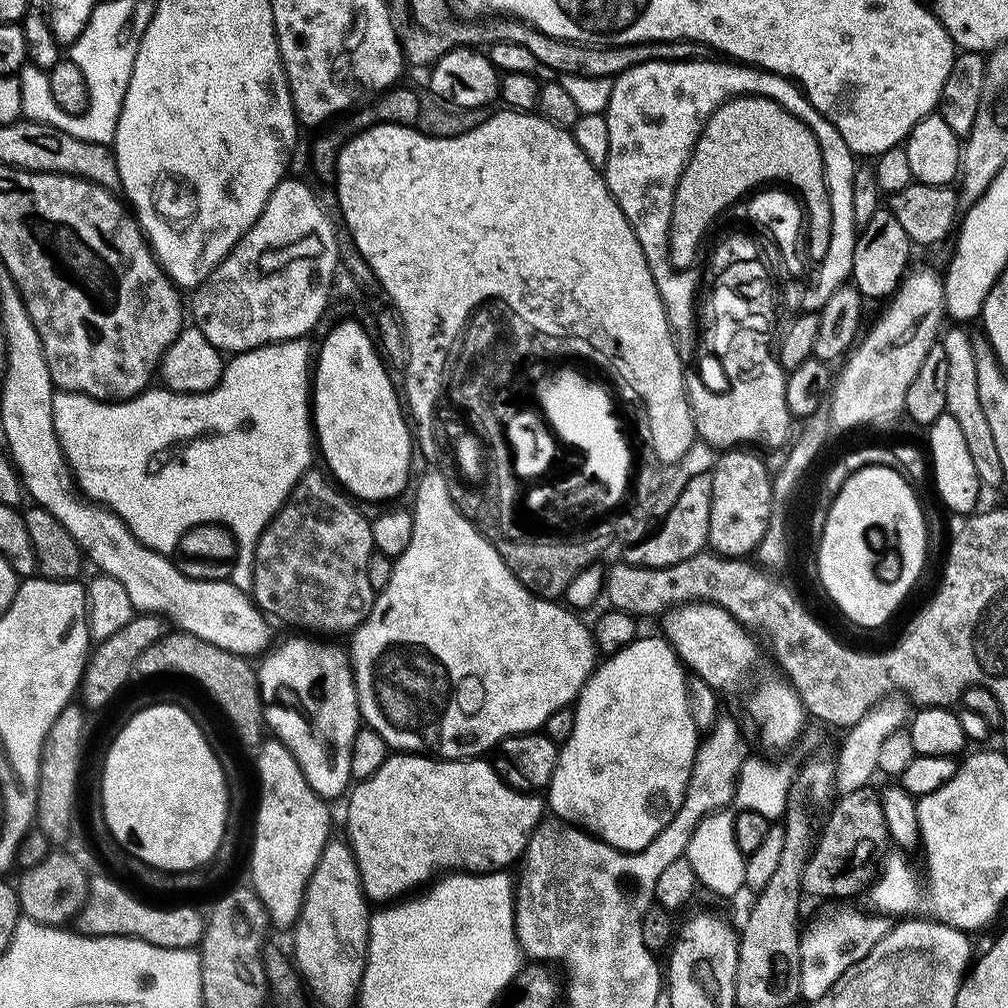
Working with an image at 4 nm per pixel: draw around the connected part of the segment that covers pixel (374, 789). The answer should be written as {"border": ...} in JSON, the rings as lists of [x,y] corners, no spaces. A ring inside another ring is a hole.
{"border":[[[400,752],[399,754],[389,755],[388,760],[382,762],[382,767],[378,769],[378,774],[370,774],[370,778],[351,785],[350,791],[346,796],[347,800],[348,833],[346,833],[346,839],[348,845],[352,848],[354,858],[358,862],[358,870],[362,878],[365,896],[368,897],[369,901],[375,902],[380,906],[387,905],[389,902],[399,901],[401,898],[415,893],[421,886],[427,885],[433,878],[439,877],[449,870],[463,870],[468,874],[479,874],[482,872],[498,872],[511,869],[511,864],[514,863],[513,865],[515,865],[523,857],[526,846],[532,837],[533,830],[539,826],[541,820],[545,819],[546,816],[546,804],[539,795],[519,792],[511,788],[493,770],[491,763],[487,759],[446,760],[443,758],[433,758],[427,754],[413,754],[411,752]]]}

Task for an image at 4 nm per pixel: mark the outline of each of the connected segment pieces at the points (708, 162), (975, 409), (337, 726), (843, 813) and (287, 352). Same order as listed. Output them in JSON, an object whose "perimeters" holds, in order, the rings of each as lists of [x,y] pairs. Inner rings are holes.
{"perimeters":[[[[734,96],[718,106],[712,117],[704,122],[688,164],[676,183],[668,239],[668,257],[675,268],[688,270],[693,267],[692,263],[697,263],[696,236],[700,236],[700,228],[712,220],[716,208],[724,208],[724,204],[728,204],[732,196],[740,196],[748,184],[768,180],[768,176],[780,176],[780,180],[792,180],[792,184],[804,188],[804,196],[808,196],[808,204],[812,204],[814,219],[812,249],[820,261],[826,258],[832,211],[818,138],[814,138],[794,114],[778,106],[778,102],[765,96]]],[[[952,326],[943,333],[942,343],[946,350],[948,360],[948,381],[946,381],[946,412],[958,422],[962,435],[966,438],[966,446],[970,450],[970,459],[974,462],[974,470],[978,474],[981,485],[992,488],[999,486],[1006,480],[1006,473],[1002,470],[1002,461],[998,458],[998,450],[994,443],[992,431],[986,422],[982,405],[978,398],[978,373],[974,367],[974,350],[972,349],[972,336],[967,327]]],[[[304,634],[297,636],[300,636],[297,640],[284,640],[280,645],[277,643],[259,661],[261,664],[258,664],[256,680],[260,684],[260,701],[264,704],[264,723],[267,731],[282,741],[290,754],[294,754],[302,774],[306,774],[306,782],[310,782],[319,796],[332,802],[335,796],[343,797],[353,783],[350,746],[354,746],[354,734],[362,727],[356,677],[352,674],[352,661],[345,649],[343,652],[336,644],[323,644],[320,638],[309,638]]],[[[871,787],[859,788],[840,796],[831,805],[827,813],[828,821],[826,816],[815,837],[811,855],[802,870],[800,887],[805,897],[854,896],[867,889],[874,876],[874,868],[872,872],[868,863],[876,859],[879,861],[890,844],[879,795],[872,791]]],[[[307,339],[281,340],[279,344],[264,344],[260,348],[251,348],[248,352],[237,352],[224,365],[224,373],[209,392],[169,392],[163,386],[145,390],[133,400],[95,400],[82,394],[57,391],[53,395],[54,414],[56,415],[56,433],[60,439],[60,445],[64,451],[64,457],[68,459],[68,466],[81,492],[97,504],[104,505],[150,550],[165,554],[175,553],[180,546],[182,534],[194,526],[203,524],[221,524],[229,528],[236,535],[236,565],[232,567],[232,576],[237,581],[251,581],[254,574],[254,554],[258,546],[258,540],[266,530],[266,526],[280,513],[280,507],[286,502],[286,498],[294,490],[294,486],[302,479],[304,473],[313,467],[314,457],[314,432],[310,427],[310,356],[308,360]]]]}

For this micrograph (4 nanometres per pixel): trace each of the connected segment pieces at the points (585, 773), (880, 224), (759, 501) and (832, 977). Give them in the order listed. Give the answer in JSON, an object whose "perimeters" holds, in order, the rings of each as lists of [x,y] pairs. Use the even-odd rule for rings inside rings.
{"perimeters":[[[[660,634],[641,635],[634,642],[630,642],[630,646],[618,650],[612,656],[601,659],[597,663],[588,681],[585,682],[584,689],[574,701],[574,730],[570,733],[570,738],[566,738],[566,742],[559,745],[558,766],[554,766],[554,778],[548,783],[546,789],[546,804],[555,819],[565,824],[575,824],[577,828],[591,832],[593,836],[597,836],[623,852],[637,852],[650,846],[650,842],[658,838],[658,834],[667,826],[670,818],[678,814],[678,806],[682,806],[684,795],[688,792],[688,783],[698,747],[698,733],[694,726],[694,718],[690,714],[692,700],[688,696],[688,677],[689,673],[681,664],[676,651]]],[[[886,206],[880,207],[874,218],[870,218],[870,222],[866,222],[866,226],[859,229],[854,246],[851,283],[856,285],[856,289],[863,294],[865,301],[880,299],[883,301],[891,297],[909,271],[908,259],[911,258],[912,251],[914,245],[906,234],[906,229],[898,222],[898,218],[894,218],[892,211]]],[[[752,450],[725,451],[712,472],[708,544],[711,551],[719,552],[721,556],[744,558],[755,553],[760,547],[760,539],[766,534],[768,521],[774,515],[773,477],[763,459],[748,451]]],[[[840,912],[837,916],[826,916],[812,925],[810,930],[803,931],[800,939],[800,994],[805,1001],[822,998],[822,994],[826,994],[826,990],[830,990],[830,986],[834,986],[834,982],[838,982],[838,978],[850,970],[850,966],[862,962],[862,958],[866,958],[866,954],[870,954],[870,950],[874,950],[874,946],[878,946],[880,939],[888,933],[889,917],[865,912]]]]}

